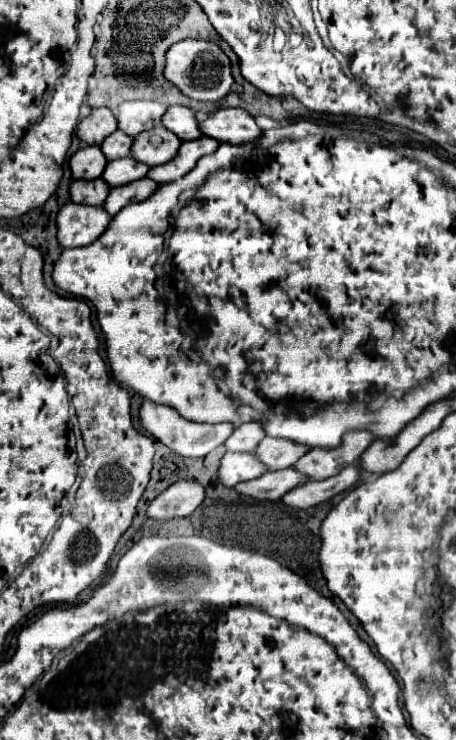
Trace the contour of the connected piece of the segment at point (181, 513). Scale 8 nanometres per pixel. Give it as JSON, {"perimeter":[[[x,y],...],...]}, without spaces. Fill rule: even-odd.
{"perimeter":[[[176,481],[148,505],[146,515],[158,521],[188,517],[202,503],[202,499],[204,499],[204,487],[200,483]]]}

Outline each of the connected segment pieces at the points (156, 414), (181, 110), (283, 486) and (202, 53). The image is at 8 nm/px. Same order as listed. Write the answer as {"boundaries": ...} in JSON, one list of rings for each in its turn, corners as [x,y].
{"boundaries":[[[[146,399],[142,401],[142,407],[140,407],[140,423],[150,435],[154,435],[160,443],[164,443],[166,447],[170,447],[174,453],[178,453],[182,457],[206,457],[210,451],[220,447],[234,431],[234,427],[230,423],[202,425],[202,423],[186,421],[184,417],[180,417],[180,413],[174,407],[154,405],[154,401],[146,401]]],[[[176,105],[168,107],[166,113],[162,115],[162,125],[166,129],[170,129],[182,141],[190,141],[190,139],[200,137],[198,121],[194,117],[194,111],[188,107],[176,107]]],[[[282,469],[282,471],[270,471],[264,473],[258,479],[252,481],[244,481],[238,483],[234,489],[242,495],[248,495],[252,499],[260,499],[260,501],[278,501],[284,493],[288,493],[290,489],[306,483],[308,477],[302,477],[300,471],[296,469]]],[[[182,39],[166,51],[164,77],[174,83],[186,97],[196,101],[218,101],[228,95],[234,79],[230,73],[230,59],[212,41],[204,39]]]]}

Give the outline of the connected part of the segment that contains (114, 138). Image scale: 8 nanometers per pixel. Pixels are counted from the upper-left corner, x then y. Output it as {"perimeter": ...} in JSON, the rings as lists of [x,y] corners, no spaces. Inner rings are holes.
{"perimeter":[[[116,131],[110,137],[106,137],[106,141],[102,141],[100,149],[106,159],[120,159],[120,157],[128,155],[130,145],[132,145],[132,137],[128,137],[122,131]]]}

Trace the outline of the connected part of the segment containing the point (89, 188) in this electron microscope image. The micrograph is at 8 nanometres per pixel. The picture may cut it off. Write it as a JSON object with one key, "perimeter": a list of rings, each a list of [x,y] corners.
{"perimeter":[[[102,179],[72,181],[70,183],[70,201],[82,203],[82,205],[102,205],[104,199],[108,197],[108,191],[110,191],[110,187]]]}

